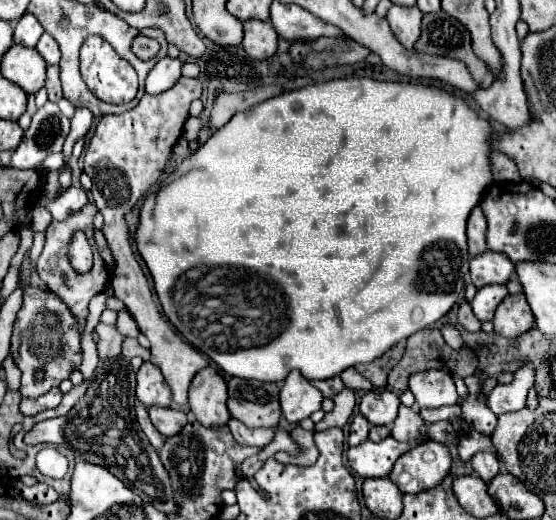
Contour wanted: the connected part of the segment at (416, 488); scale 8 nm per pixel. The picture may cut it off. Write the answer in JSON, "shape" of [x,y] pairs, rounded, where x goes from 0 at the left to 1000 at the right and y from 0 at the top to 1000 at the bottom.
{"shape":[[[772,846],[746,858],[739,873],[725,873],[710,888],[700,919],[718,935],[721,946],[746,950],[790,935],[790,927],[804,919],[808,900],[808,862],[800,854]]]}

